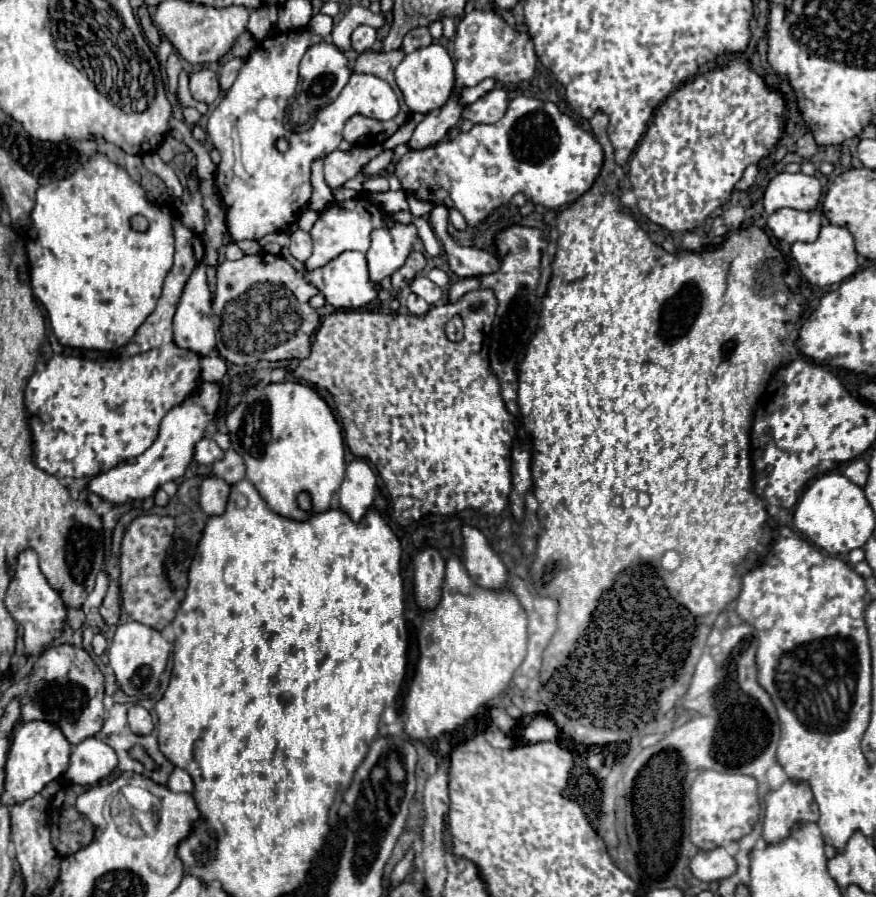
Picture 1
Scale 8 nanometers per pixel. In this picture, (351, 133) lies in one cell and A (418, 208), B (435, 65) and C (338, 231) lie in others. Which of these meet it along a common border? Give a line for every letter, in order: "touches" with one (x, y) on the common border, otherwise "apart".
A: apart
B: touches (407, 106)
C: apart

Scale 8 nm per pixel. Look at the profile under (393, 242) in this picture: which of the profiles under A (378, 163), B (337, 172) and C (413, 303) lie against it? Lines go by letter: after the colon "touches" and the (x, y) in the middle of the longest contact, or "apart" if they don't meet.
A: apart
B: apart
C: apart

